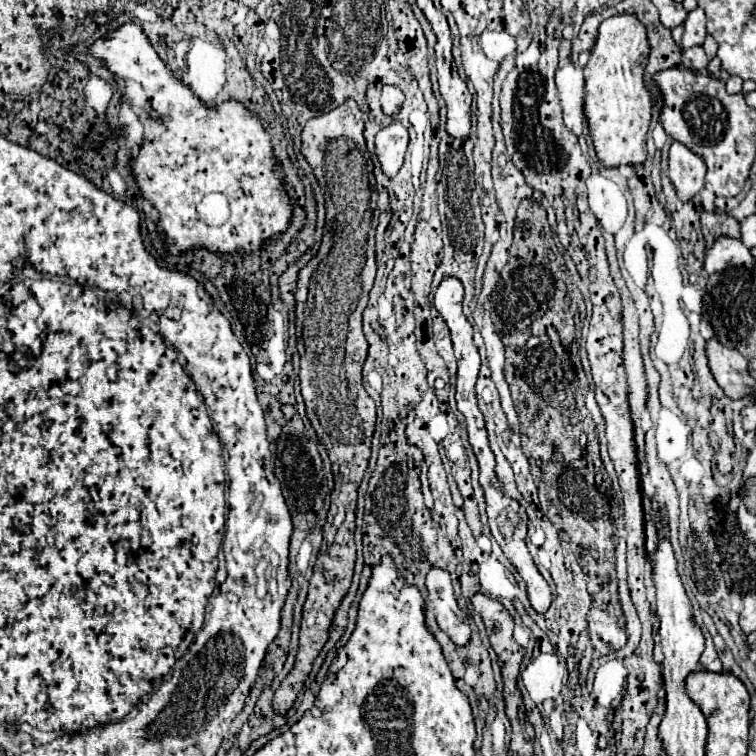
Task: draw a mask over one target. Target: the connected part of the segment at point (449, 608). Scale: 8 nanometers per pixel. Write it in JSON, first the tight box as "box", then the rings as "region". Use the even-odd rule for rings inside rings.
{"box":[426,567,470,647],"region":[[[432,567],[426,575],[426,587],[428,597],[434,607],[434,615],[438,621],[438,627],[454,641],[454,645],[464,647],[470,641],[470,619],[456,603],[452,581],[448,571],[442,571],[438,567]]]}

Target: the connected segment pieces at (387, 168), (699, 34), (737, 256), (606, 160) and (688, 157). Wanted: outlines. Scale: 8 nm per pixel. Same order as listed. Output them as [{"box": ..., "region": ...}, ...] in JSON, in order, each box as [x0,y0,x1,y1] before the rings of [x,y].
[{"box":[376,121,408,177],"region":[[[398,121],[376,133],[376,155],[386,177],[394,177],[400,171],[406,145],[408,145],[408,131]]]},{"box":[682,7,706,47],"region":[[[696,7],[694,11],[688,13],[686,21],[684,21],[684,37],[682,37],[682,47],[694,47],[694,45],[702,45],[706,37],[706,15],[704,9]]]},{"box":[704,237,752,275],"region":[[[720,237],[716,239],[714,247],[706,251],[706,261],[704,269],[708,275],[716,271],[724,271],[726,267],[744,267],[752,269],[752,255],[750,249],[742,245],[740,239],[730,239],[730,237]]]},{"box":[584,15,652,167],"region":[[[616,15],[606,19],[598,29],[596,45],[584,67],[584,113],[588,119],[588,129],[596,155],[604,167],[620,165],[640,165],[646,159],[646,133],[652,119],[652,95],[644,85],[644,67],[648,63],[648,37],[646,27],[636,15]]]},{"box":[670,141,706,203],"region":[[[674,141],[670,147],[670,181],[678,193],[678,199],[688,203],[704,189],[706,165],[704,161],[686,149],[682,143]]]}]

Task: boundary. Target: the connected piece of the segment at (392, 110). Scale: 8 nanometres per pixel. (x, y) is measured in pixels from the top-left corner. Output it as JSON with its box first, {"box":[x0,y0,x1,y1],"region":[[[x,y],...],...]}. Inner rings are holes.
{"box":[382,87,404,115],"region":[[[384,87],[382,91],[382,111],[386,115],[396,115],[404,103],[404,93],[398,87]]]}

